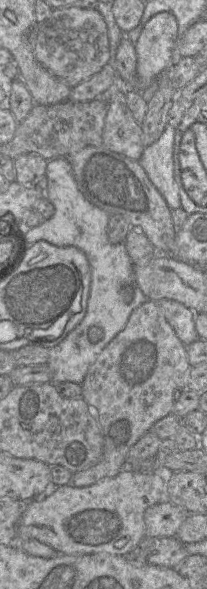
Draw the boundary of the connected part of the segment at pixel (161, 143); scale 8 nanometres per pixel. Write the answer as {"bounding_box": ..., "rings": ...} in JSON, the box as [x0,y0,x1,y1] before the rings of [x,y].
{"bounding_box":[139,126,181,210],"rings":[[[166,126],[153,144],[145,147],[139,163],[165,199],[171,210],[181,208],[178,186],[174,179],[174,137],[176,128]]]}

